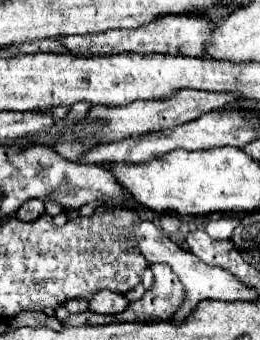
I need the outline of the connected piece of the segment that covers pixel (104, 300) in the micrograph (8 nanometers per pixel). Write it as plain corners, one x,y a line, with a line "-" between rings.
97,292
97,296
93,296
93,300
89,302
89,310
97,312
97,314
119,314
127,308
127,298
125,294
117,294
117,292

